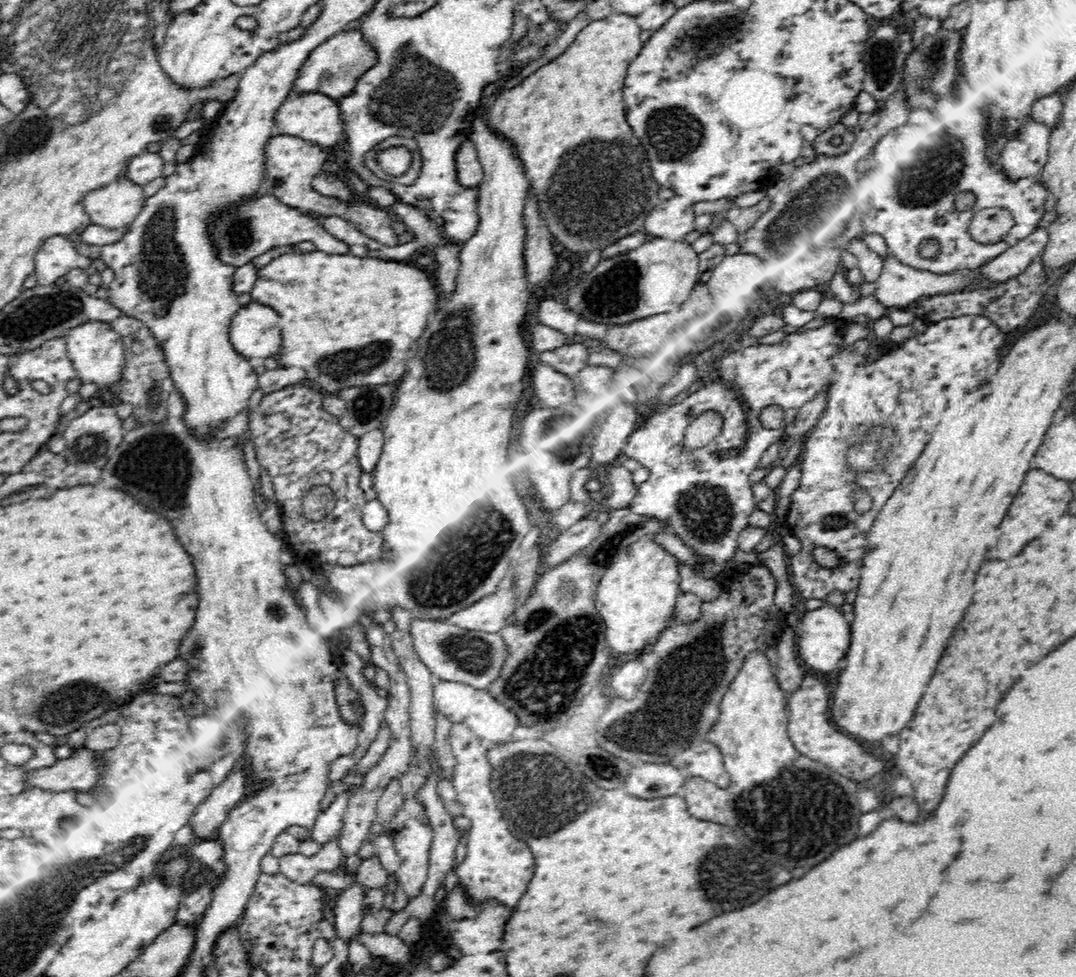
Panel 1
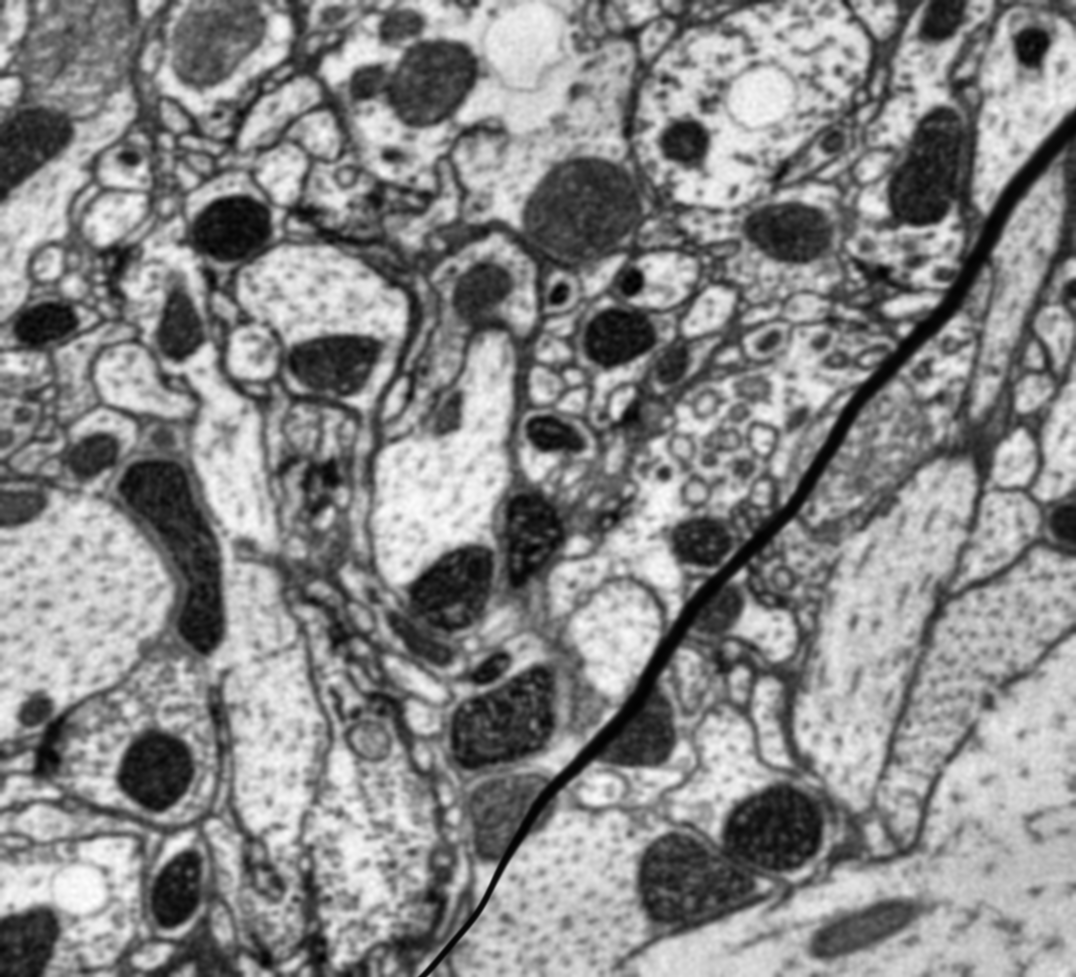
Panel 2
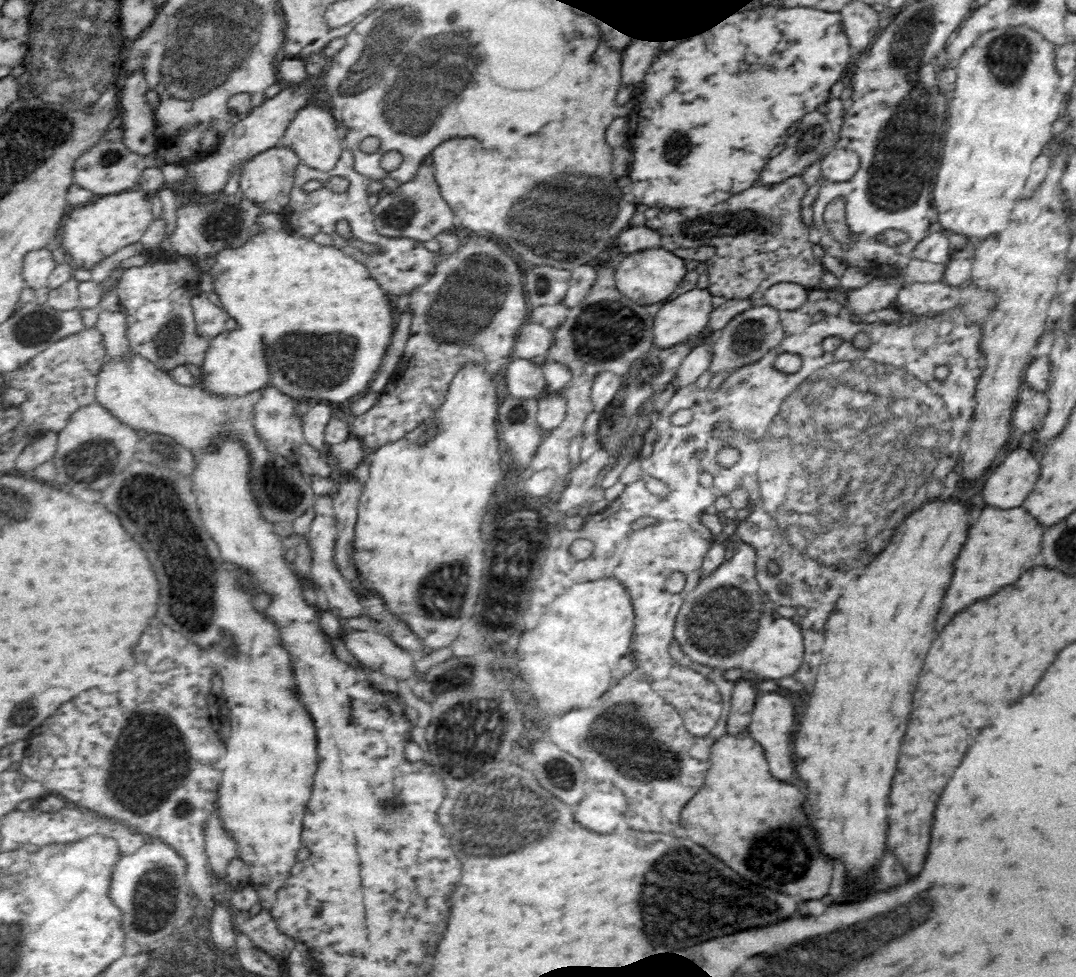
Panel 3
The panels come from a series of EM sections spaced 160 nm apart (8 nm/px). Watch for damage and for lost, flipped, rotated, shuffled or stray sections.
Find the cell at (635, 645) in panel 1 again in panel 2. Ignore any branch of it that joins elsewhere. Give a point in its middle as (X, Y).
(621, 630)

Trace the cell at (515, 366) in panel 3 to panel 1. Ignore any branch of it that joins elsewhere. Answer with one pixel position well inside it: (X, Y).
(554, 391)

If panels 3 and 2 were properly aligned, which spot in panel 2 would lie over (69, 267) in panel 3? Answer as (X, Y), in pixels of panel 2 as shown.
(70, 268)

